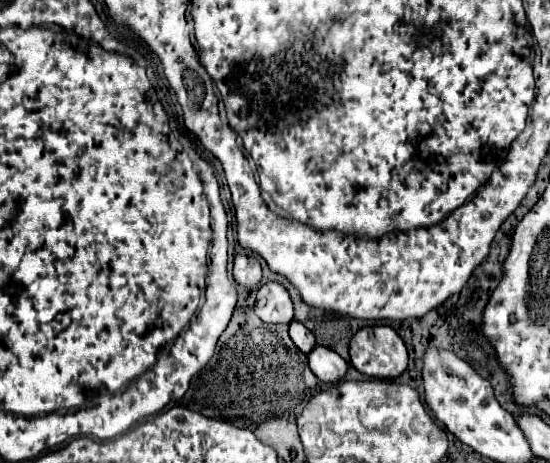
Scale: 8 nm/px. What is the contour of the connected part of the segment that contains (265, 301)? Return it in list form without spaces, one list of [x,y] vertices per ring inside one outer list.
[[[265,283],[257,293],[255,313],[263,323],[285,323],[293,321],[293,301],[287,289],[279,283]]]

